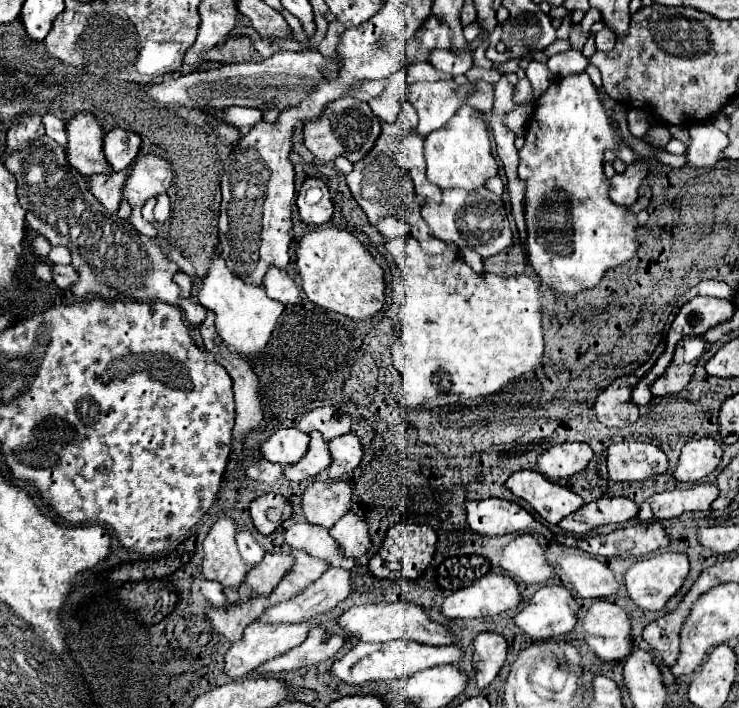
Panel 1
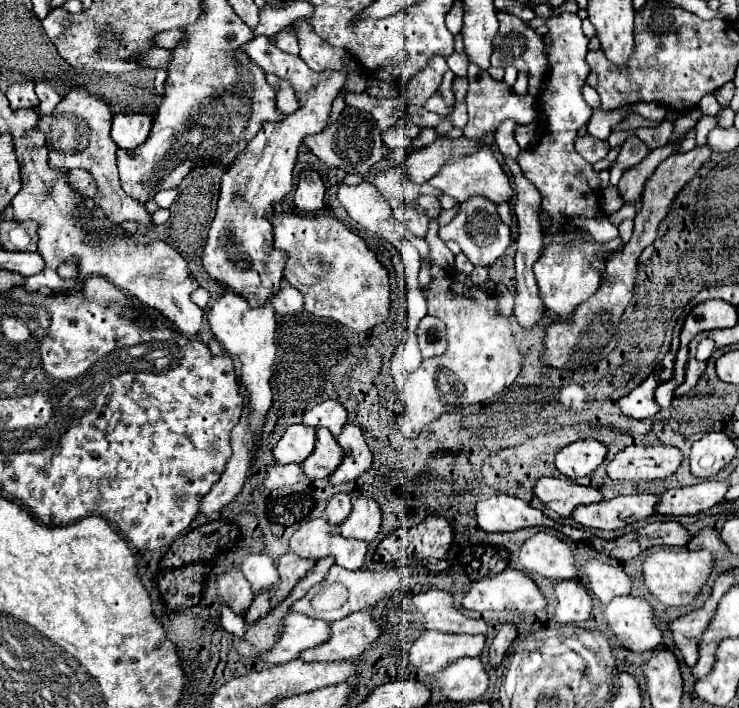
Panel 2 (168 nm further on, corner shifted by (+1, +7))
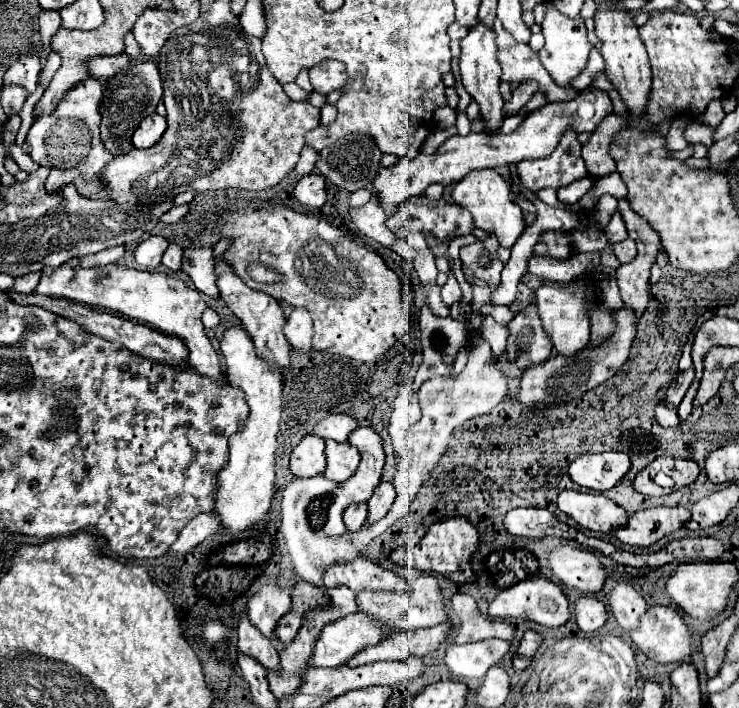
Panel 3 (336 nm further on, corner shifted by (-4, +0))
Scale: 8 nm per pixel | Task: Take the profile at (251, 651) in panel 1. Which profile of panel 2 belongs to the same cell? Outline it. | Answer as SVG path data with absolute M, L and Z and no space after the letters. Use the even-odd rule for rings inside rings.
M289 613L283 619L277 641L271 649L255 655L255 661L265 661L271 665L287 663L297 659L303 649L321 645L329 637L329 623L323 619L311 619L301 613Z

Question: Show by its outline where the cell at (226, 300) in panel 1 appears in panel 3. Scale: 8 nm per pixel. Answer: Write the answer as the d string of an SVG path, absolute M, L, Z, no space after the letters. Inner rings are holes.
M242 326L226 330L220 350L226 358L228 382L246 394L250 416L244 424L244 430L230 438L230 460L218 474L218 492L214 496L216 500L212 510L218 514L222 528L230 532L242 532L264 520L266 506L274 494L274 452L282 412L282 380L266 360L256 356L254 344Z

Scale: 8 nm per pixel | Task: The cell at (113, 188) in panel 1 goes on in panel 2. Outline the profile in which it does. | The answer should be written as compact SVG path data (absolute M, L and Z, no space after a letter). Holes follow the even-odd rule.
M85 169L69 171L69 183L71 183L71 189L83 197L97 197L97 185L93 185L93 177L89 177Z

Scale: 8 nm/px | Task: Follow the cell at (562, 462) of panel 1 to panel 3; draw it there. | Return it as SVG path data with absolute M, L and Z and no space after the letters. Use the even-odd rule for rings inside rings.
M624 452L584 454L570 464L570 478L590 490L614 488L630 470L630 456Z

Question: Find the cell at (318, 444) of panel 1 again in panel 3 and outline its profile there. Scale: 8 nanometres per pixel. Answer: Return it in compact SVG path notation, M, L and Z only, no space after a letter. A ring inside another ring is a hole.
M326 440L326 472L324 476L334 482L346 482L354 476L360 464L360 452L348 442L338 444L334 440Z

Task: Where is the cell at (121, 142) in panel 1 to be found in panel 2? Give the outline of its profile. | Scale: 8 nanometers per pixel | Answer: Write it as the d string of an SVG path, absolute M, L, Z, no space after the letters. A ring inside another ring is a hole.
M115 115L111 125L111 139L119 149L137 149L151 131L149 115Z

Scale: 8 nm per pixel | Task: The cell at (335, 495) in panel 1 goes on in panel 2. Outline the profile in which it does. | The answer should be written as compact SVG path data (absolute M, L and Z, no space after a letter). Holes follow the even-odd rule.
M335 493L325 507L325 515L329 523L339 525L351 513L351 497L347 493Z

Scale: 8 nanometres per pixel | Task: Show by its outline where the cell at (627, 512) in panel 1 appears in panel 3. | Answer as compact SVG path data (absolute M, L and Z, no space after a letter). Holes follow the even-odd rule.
M682 506L676 508L646 508L630 516L626 528L618 528L612 532L622 544L648 548L662 540L664 536L680 530L686 522L690 522L690 512Z

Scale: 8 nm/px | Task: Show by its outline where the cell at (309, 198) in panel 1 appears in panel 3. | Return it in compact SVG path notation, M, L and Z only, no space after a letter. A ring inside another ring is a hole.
M308 174L300 178L294 188L294 198L306 208L320 208L326 202L326 182L320 174Z

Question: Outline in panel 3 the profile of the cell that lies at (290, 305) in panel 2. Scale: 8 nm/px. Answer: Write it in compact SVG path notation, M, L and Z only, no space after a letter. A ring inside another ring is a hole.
M296 308L290 312L290 318L284 326L284 336L290 342L292 348L300 352L310 352L312 350L312 318L304 308Z

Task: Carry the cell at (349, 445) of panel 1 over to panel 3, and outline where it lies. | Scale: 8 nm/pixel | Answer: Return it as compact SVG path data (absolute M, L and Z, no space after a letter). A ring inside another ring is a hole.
M356 428L356 430L350 434L348 442L358 448L362 460L360 460L360 466L358 466L356 474L354 474L352 478L348 478L346 482L342 482L340 488L336 490L336 496L333 496L333 503L328 509L328 520L326 520L324 528L322 528L326 536L342 536L342 534L346 532L346 526L344 526L344 522L342 522L342 512L344 512L344 508L348 508L350 504L356 504L356 502L366 502L366 500L372 496L374 488L378 486L380 476L382 476L382 468L384 468L382 438L380 438L372 428Z

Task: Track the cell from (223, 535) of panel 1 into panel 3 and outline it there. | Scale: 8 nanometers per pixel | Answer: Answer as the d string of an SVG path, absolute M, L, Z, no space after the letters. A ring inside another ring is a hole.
M242 616L238 624L238 650L258 660L264 668L278 668L278 652L274 650L270 640L250 624L248 616Z

